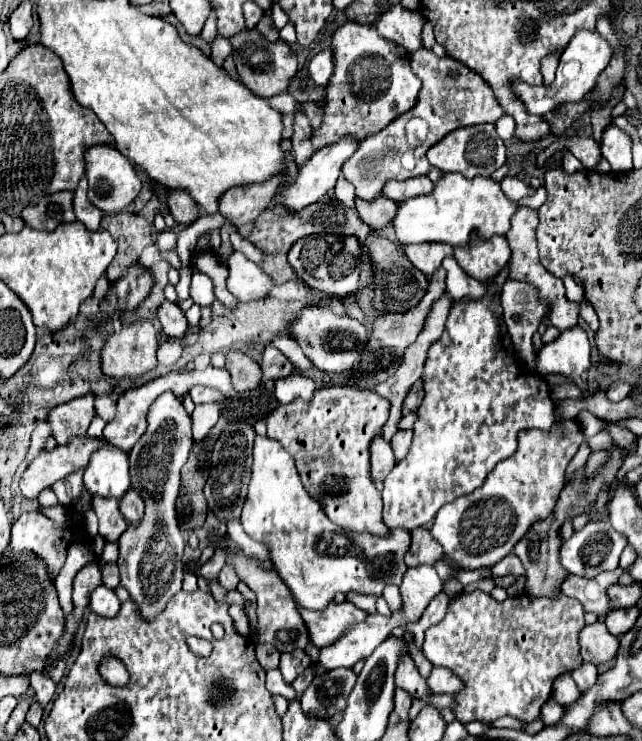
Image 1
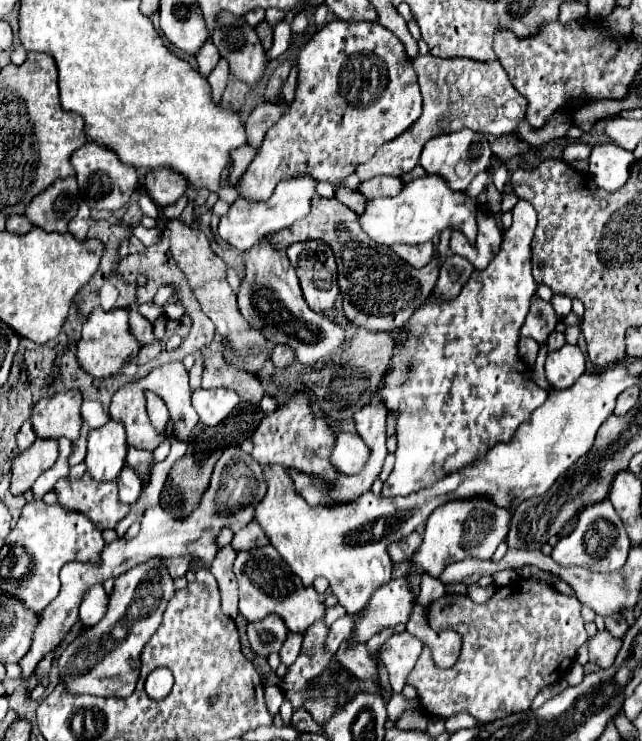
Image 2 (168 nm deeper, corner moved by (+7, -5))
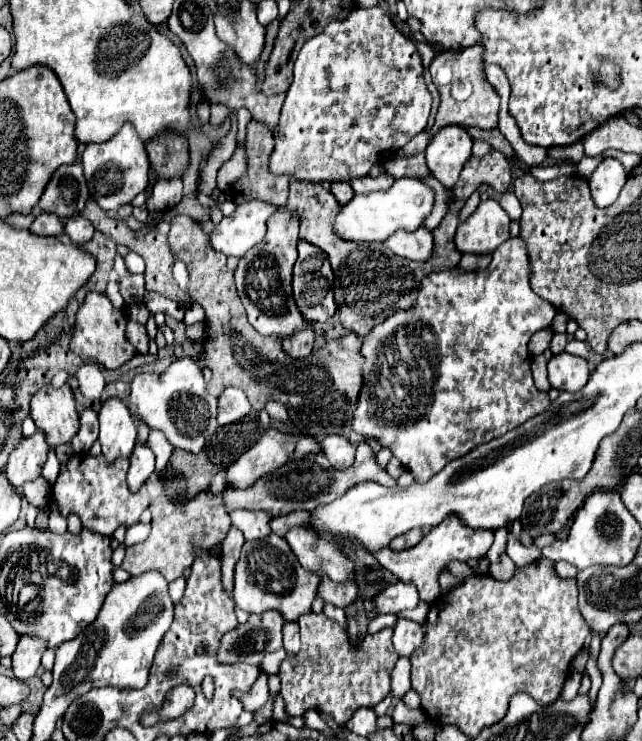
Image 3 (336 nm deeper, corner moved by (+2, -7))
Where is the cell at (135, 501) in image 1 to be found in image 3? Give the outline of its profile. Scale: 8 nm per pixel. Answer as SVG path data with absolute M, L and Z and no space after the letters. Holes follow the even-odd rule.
M136 443L130 455L128 469L128 487L130 491L138 491L140 485L154 473L154 453L146 443Z

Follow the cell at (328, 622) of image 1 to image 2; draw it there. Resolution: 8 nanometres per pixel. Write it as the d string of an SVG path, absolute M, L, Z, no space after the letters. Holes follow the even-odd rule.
M265 545L263 549L257 551L241 551L237 553L237 563L235 573L239 579L239 611L247 621L259 621L269 613L281 615L289 631L305 635L311 625L321 621L325 617L325 599L331 595L327 593L317 593L315 589L303 589L299 585L299 579L287 569L287 563L275 553L275 547Z

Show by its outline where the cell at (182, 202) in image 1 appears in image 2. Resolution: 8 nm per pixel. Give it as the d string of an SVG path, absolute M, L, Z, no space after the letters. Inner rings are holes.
M155 169L155 173L147 173L145 187L149 197L159 207L169 207L185 195L187 181L183 181L183 177L175 177L175 173L163 173L163 169Z

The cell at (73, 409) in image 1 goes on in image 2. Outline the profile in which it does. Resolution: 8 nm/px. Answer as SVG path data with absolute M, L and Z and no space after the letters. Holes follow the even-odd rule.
M71 389L71 391L61 391L53 397L47 397L47 399L41 399L35 407L33 407L33 413L31 413L31 423L33 423L33 429L37 433L37 437L47 437L47 439L69 439L69 441L77 441L79 439L79 431L81 431L81 403L83 403L83 397L77 389Z

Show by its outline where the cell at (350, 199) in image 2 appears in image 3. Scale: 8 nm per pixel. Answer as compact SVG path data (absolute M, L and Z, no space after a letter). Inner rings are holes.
M332 183L330 191L338 203L348 203L348 199L352 199L352 195L354 195L350 183Z

